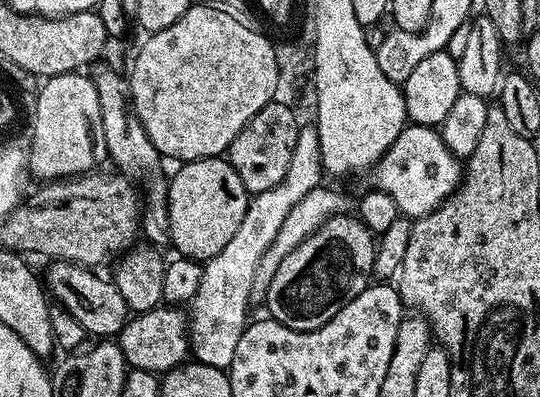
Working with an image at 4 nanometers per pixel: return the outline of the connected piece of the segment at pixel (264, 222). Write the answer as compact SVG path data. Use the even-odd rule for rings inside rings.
M304 123L297 129L294 151L290 158L290 166L287 167L286 177L278 186L271 187L270 190L255 193L248 201L247 212L242 223L238 226L237 233L230 238L228 244L236 244L235 236L240 236L240 232L248 232L252 228L252 236L268 236L264 240L264 248L260 248L260 254L268 250L274 238L278 236L284 220L286 220L290 210L297 201L305 196L306 193L323 183L324 171L321 158L321 140L318 138L317 128L313 123Z

